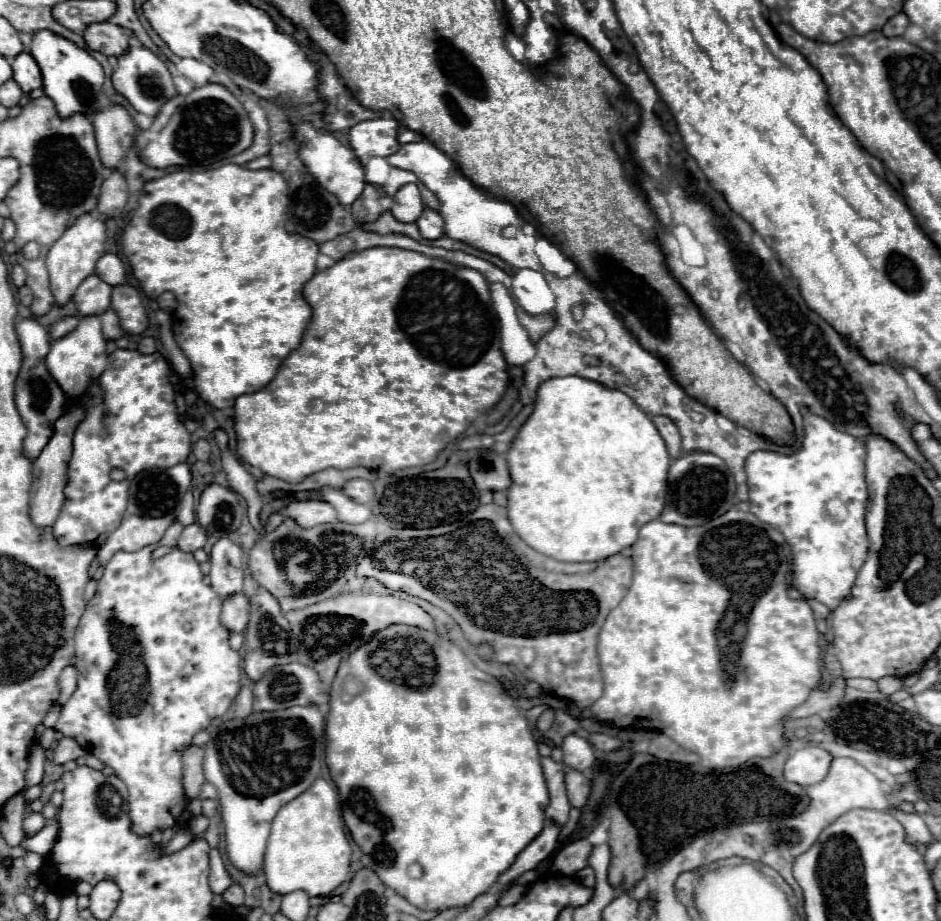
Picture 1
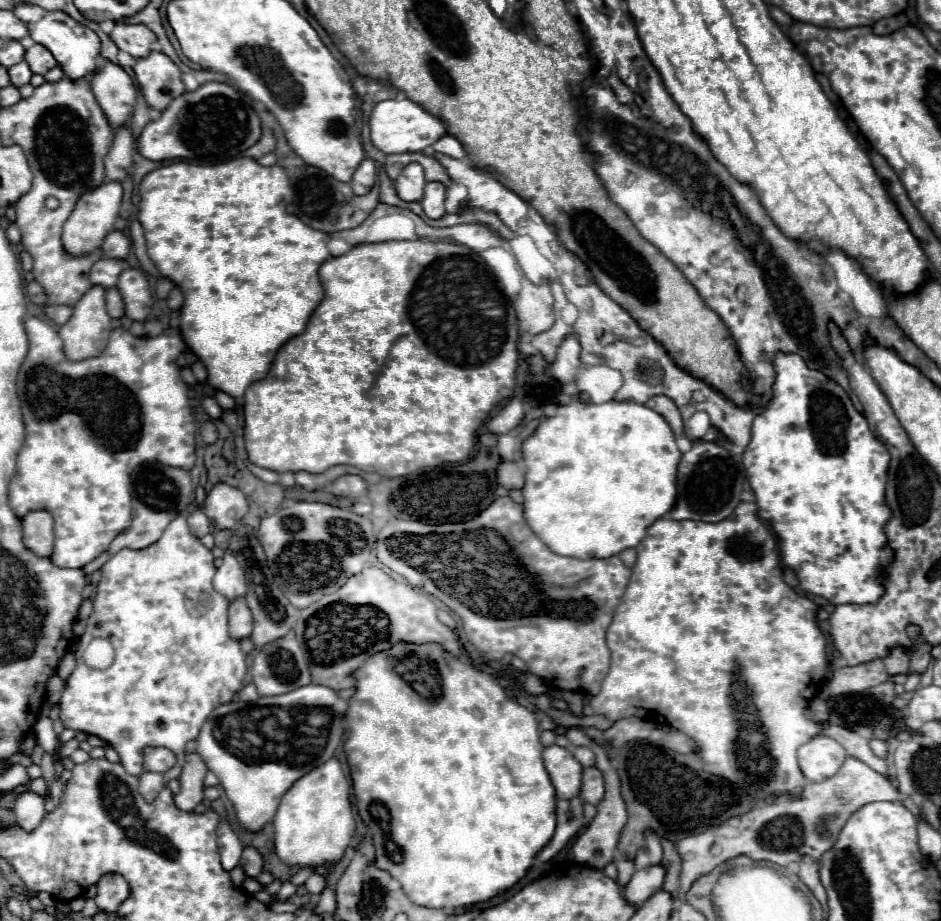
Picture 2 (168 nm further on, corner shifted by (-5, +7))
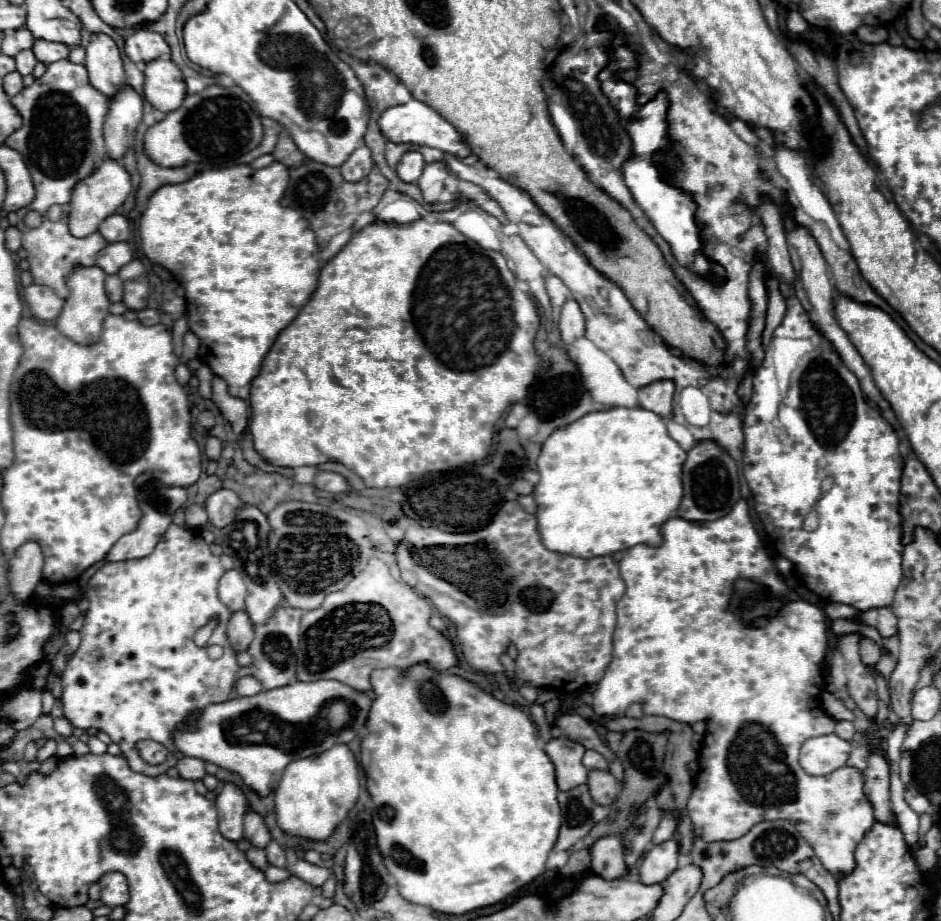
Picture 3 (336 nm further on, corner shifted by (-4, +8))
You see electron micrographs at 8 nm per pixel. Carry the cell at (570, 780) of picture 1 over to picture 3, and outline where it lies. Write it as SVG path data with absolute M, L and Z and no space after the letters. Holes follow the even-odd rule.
M591 770L589 778L587 778L587 784L589 784L593 800L599 806L613 804L617 794L619 794L617 778L611 772L607 772L607 770Z

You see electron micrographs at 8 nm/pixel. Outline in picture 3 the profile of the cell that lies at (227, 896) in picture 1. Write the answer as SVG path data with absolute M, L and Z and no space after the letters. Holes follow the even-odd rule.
M247 810L245 812L245 820L243 820L243 826L245 826L245 838L257 846L257 848L265 848L269 842L271 842L271 834L269 834L269 828L263 820L261 814L253 812L253 810Z

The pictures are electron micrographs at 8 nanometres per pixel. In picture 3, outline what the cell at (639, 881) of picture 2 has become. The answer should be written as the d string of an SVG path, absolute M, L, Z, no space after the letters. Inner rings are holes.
M667 840L661 844L655 844L647 854L639 870L641 882L647 884L661 884L669 878L671 872L677 870L679 862L679 842Z

